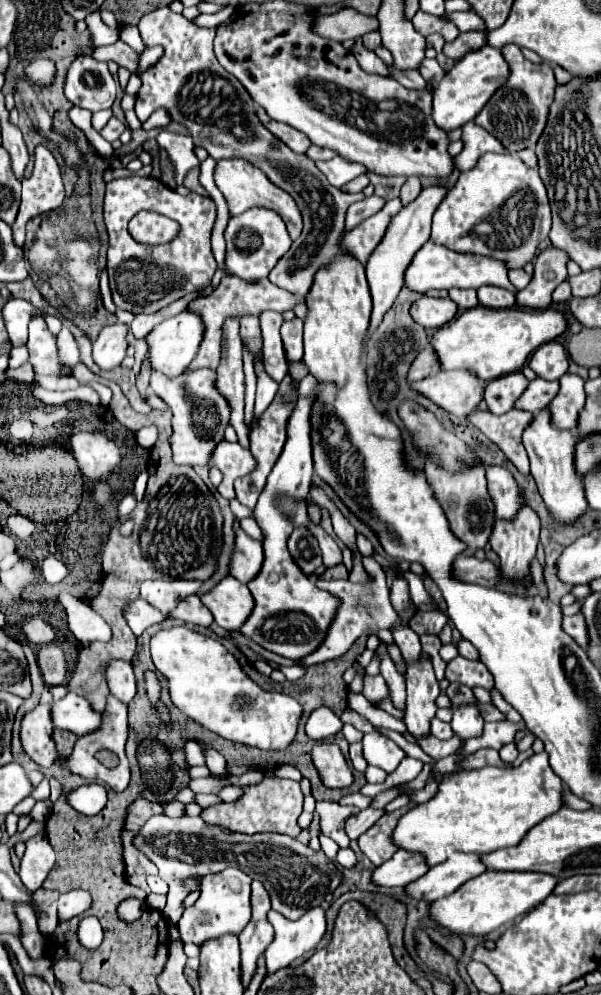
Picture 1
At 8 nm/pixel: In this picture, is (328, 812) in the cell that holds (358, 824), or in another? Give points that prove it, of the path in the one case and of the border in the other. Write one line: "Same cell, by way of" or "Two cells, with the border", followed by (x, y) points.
Two cells, with the border (350, 840), (349, 836), (346, 834), (347, 819), (349, 819), (349, 817), (352, 817), (353, 815), (356, 815), (360, 811)

